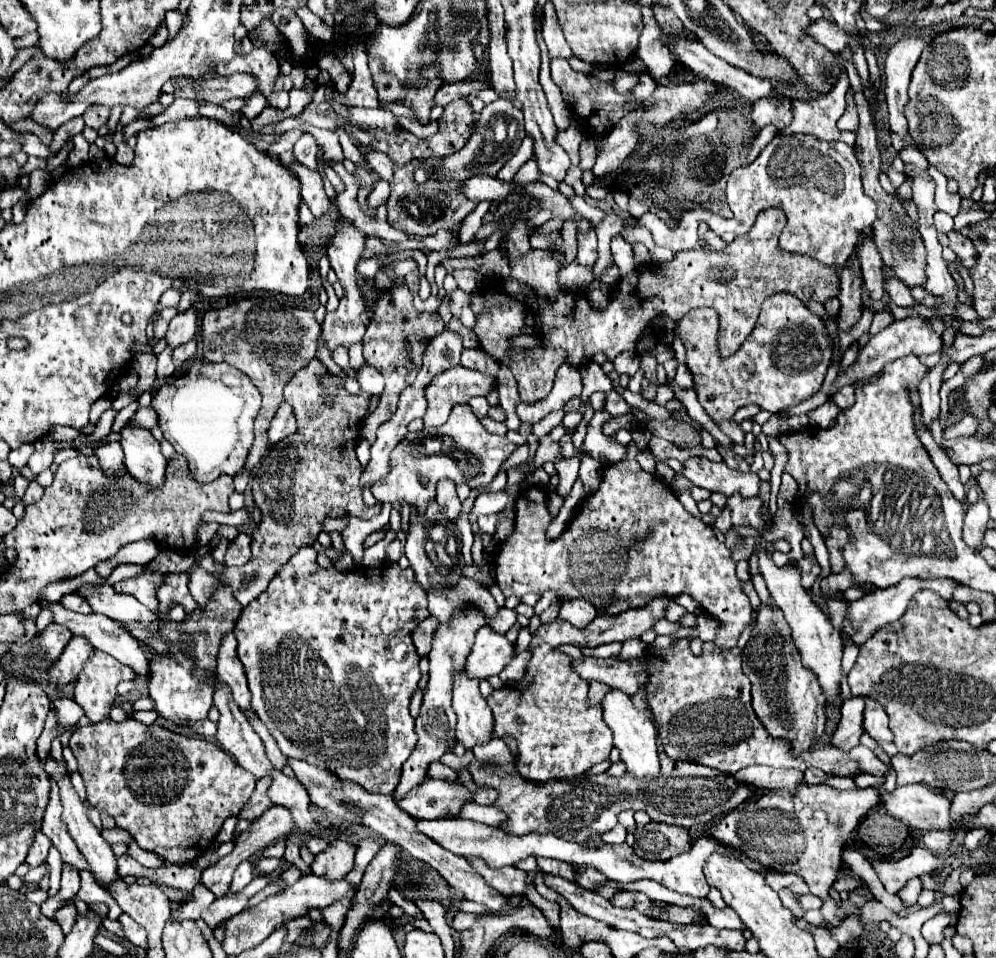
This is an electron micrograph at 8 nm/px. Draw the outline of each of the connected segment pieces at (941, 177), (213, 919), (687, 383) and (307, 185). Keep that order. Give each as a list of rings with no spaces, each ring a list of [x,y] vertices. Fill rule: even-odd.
[[[928,166],[928,173],[936,185],[935,203],[939,210],[942,210],[952,217],[955,217],[959,210],[962,198],[956,193],[948,192],[947,178],[944,174],[932,166]]]
[[[270,876],[262,878],[254,878],[246,888],[242,888],[240,892],[228,892],[226,896],[218,898],[208,910],[202,912],[202,918],[212,926],[212,928],[218,928],[218,922],[222,922],[224,918],[230,918],[238,912],[242,912],[246,908],[246,902],[256,894],[260,892],[264,886],[270,884]]]
[[[684,363],[678,364],[674,379],[681,389],[690,389],[693,385],[693,376]]]
[[[292,160],[286,166],[298,178],[302,200],[310,206],[312,214],[320,216],[322,212],[326,212],[328,206],[330,206],[330,200],[328,200],[328,196],[324,192],[324,178],[322,178],[322,174],[318,170],[306,168],[298,160]]]

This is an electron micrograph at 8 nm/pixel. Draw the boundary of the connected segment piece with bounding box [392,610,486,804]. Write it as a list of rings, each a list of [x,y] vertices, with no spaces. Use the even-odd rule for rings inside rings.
[[[466,610],[464,614],[454,616],[454,622],[450,622],[450,626],[442,624],[438,626],[436,634],[434,634],[434,642],[432,642],[432,652],[428,654],[430,660],[430,672],[428,672],[428,686],[424,690],[424,698],[422,698],[422,708],[420,714],[416,718],[416,734],[418,734],[418,742],[416,748],[412,750],[410,758],[404,762],[402,766],[402,778],[400,784],[396,786],[392,798],[398,804],[410,790],[418,788],[426,778],[428,778],[428,764],[434,760],[440,760],[442,754],[446,754],[454,742],[454,726],[456,726],[456,714],[452,712],[452,676],[462,670],[464,666],[464,658],[466,652],[470,650],[470,642],[474,642],[474,630],[482,628],[486,624],[486,618],[482,618],[482,614],[478,614],[478,610]]]

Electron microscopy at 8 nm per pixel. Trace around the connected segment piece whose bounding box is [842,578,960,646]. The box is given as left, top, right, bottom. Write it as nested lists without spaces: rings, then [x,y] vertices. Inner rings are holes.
[[[904,578],[902,582],[898,582],[898,584],[892,586],[892,588],[876,590],[876,592],[872,592],[872,594],[862,596],[862,598],[856,600],[856,602],[850,602],[848,614],[846,614],[844,622],[842,622],[842,632],[848,634],[848,636],[860,646],[866,638],[870,638],[870,634],[874,634],[874,630],[882,628],[884,624],[896,622],[896,620],[906,612],[908,604],[910,604],[910,600],[912,600],[912,596],[914,596],[916,592],[920,592],[920,590],[932,590],[932,592],[940,594],[944,600],[950,600],[950,598],[952,598],[952,592],[954,592],[958,586],[960,586],[960,584],[954,582],[954,580],[950,580],[950,578],[936,578],[936,580]]]

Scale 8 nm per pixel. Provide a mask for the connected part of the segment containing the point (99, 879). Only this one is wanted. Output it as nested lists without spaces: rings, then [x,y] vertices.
[[[48,760],[46,766],[44,766],[44,770],[46,770],[50,776],[54,776],[56,782],[58,782],[58,786],[60,786],[60,798],[62,798],[62,804],[64,804],[62,818],[64,818],[64,822],[68,824],[68,832],[70,832],[72,840],[76,842],[78,850],[82,852],[82,856],[84,856],[86,862],[90,864],[90,872],[92,872],[96,884],[98,884],[104,892],[112,894],[112,892],[110,892],[110,886],[112,886],[114,882],[120,880],[118,864],[116,864],[116,856],[114,856],[112,848],[106,844],[106,840],[100,836],[100,832],[90,824],[90,820],[88,820],[88,816],[86,816],[86,810],[84,810],[84,806],[82,806],[78,794],[74,792],[74,788],[72,788],[72,784],[70,784],[70,778],[68,778],[66,770],[64,770],[62,766],[58,766],[54,760]]]

